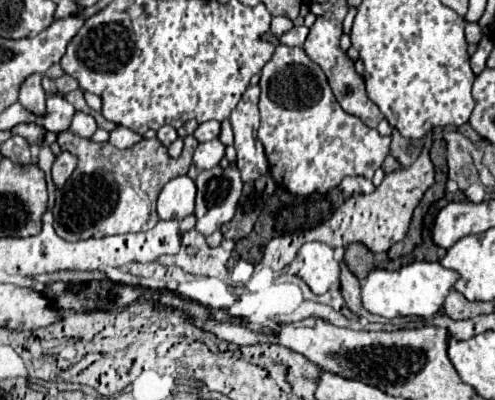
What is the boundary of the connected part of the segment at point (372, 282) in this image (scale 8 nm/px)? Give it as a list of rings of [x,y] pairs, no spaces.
[[[413,262],[399,270],[373,270],[361,284],[361,298],[365,310],[385,318],[395,316],[423,316],[429,318],[443,306],[445,296],[459,280],[457,272],[443,268],[439,262]]]

